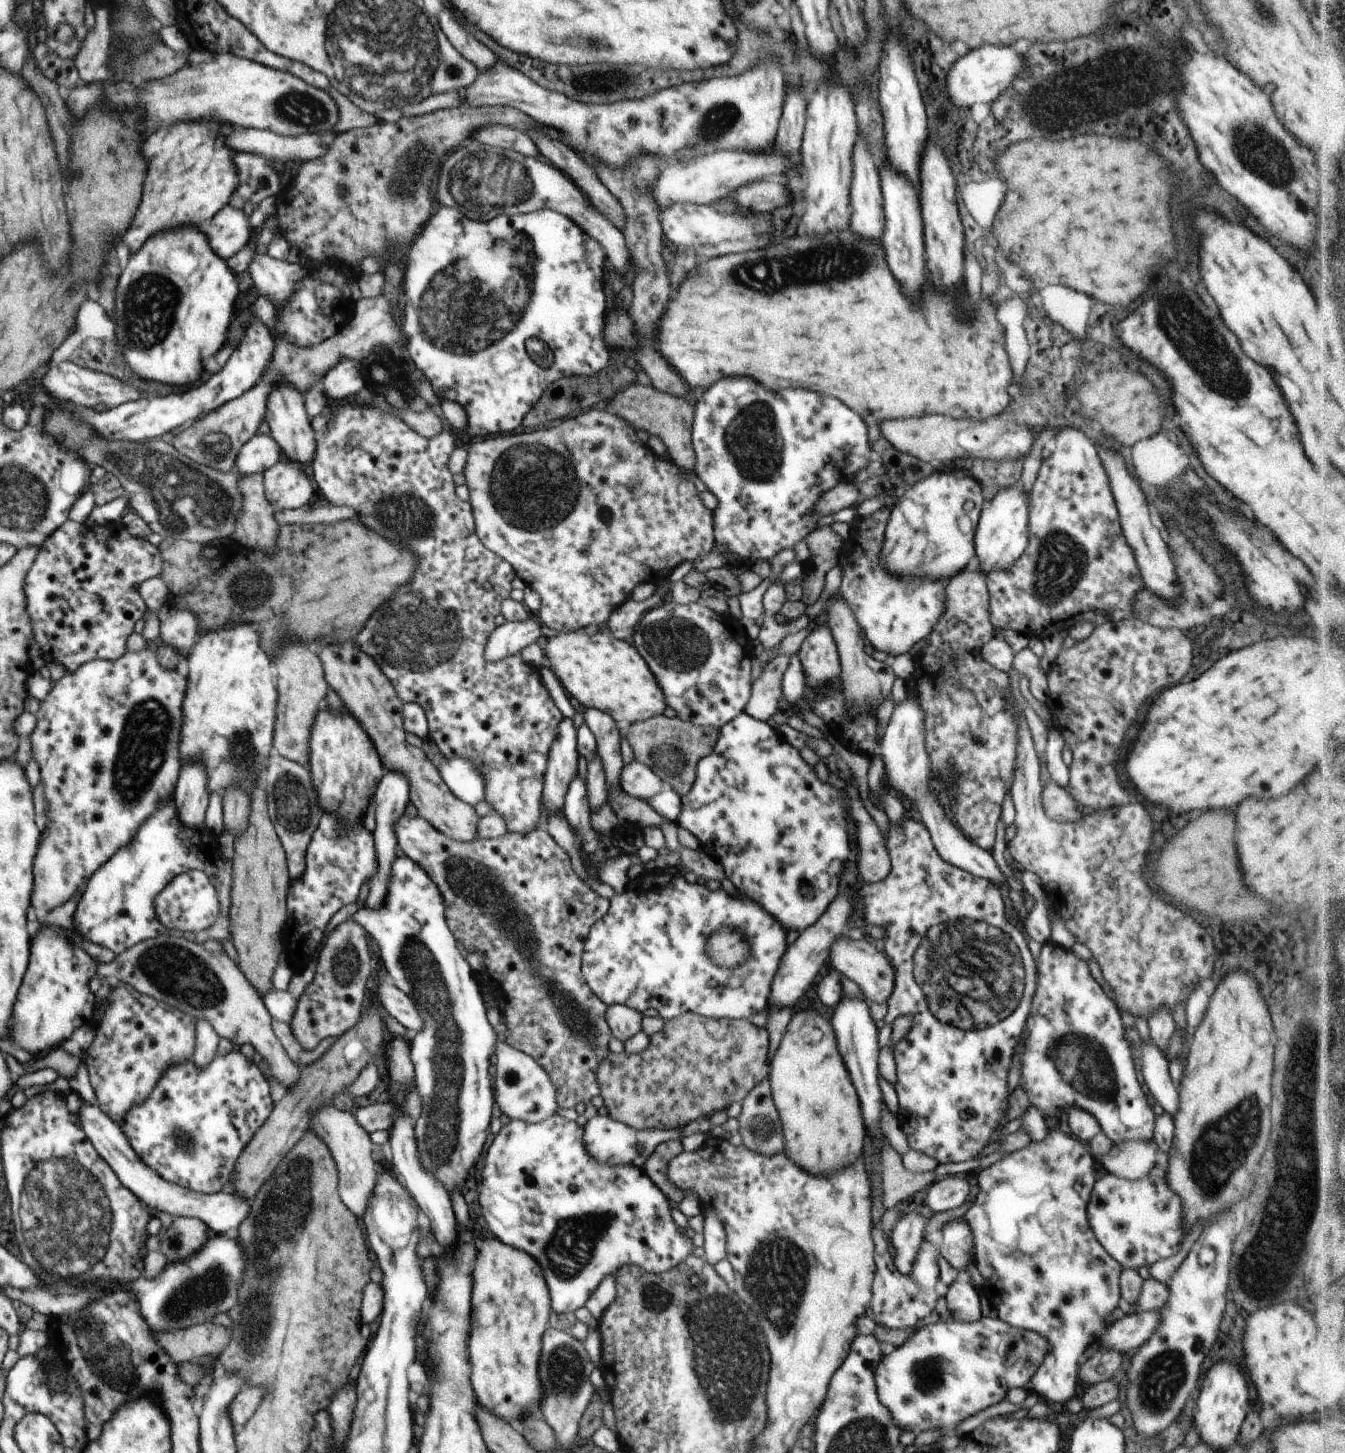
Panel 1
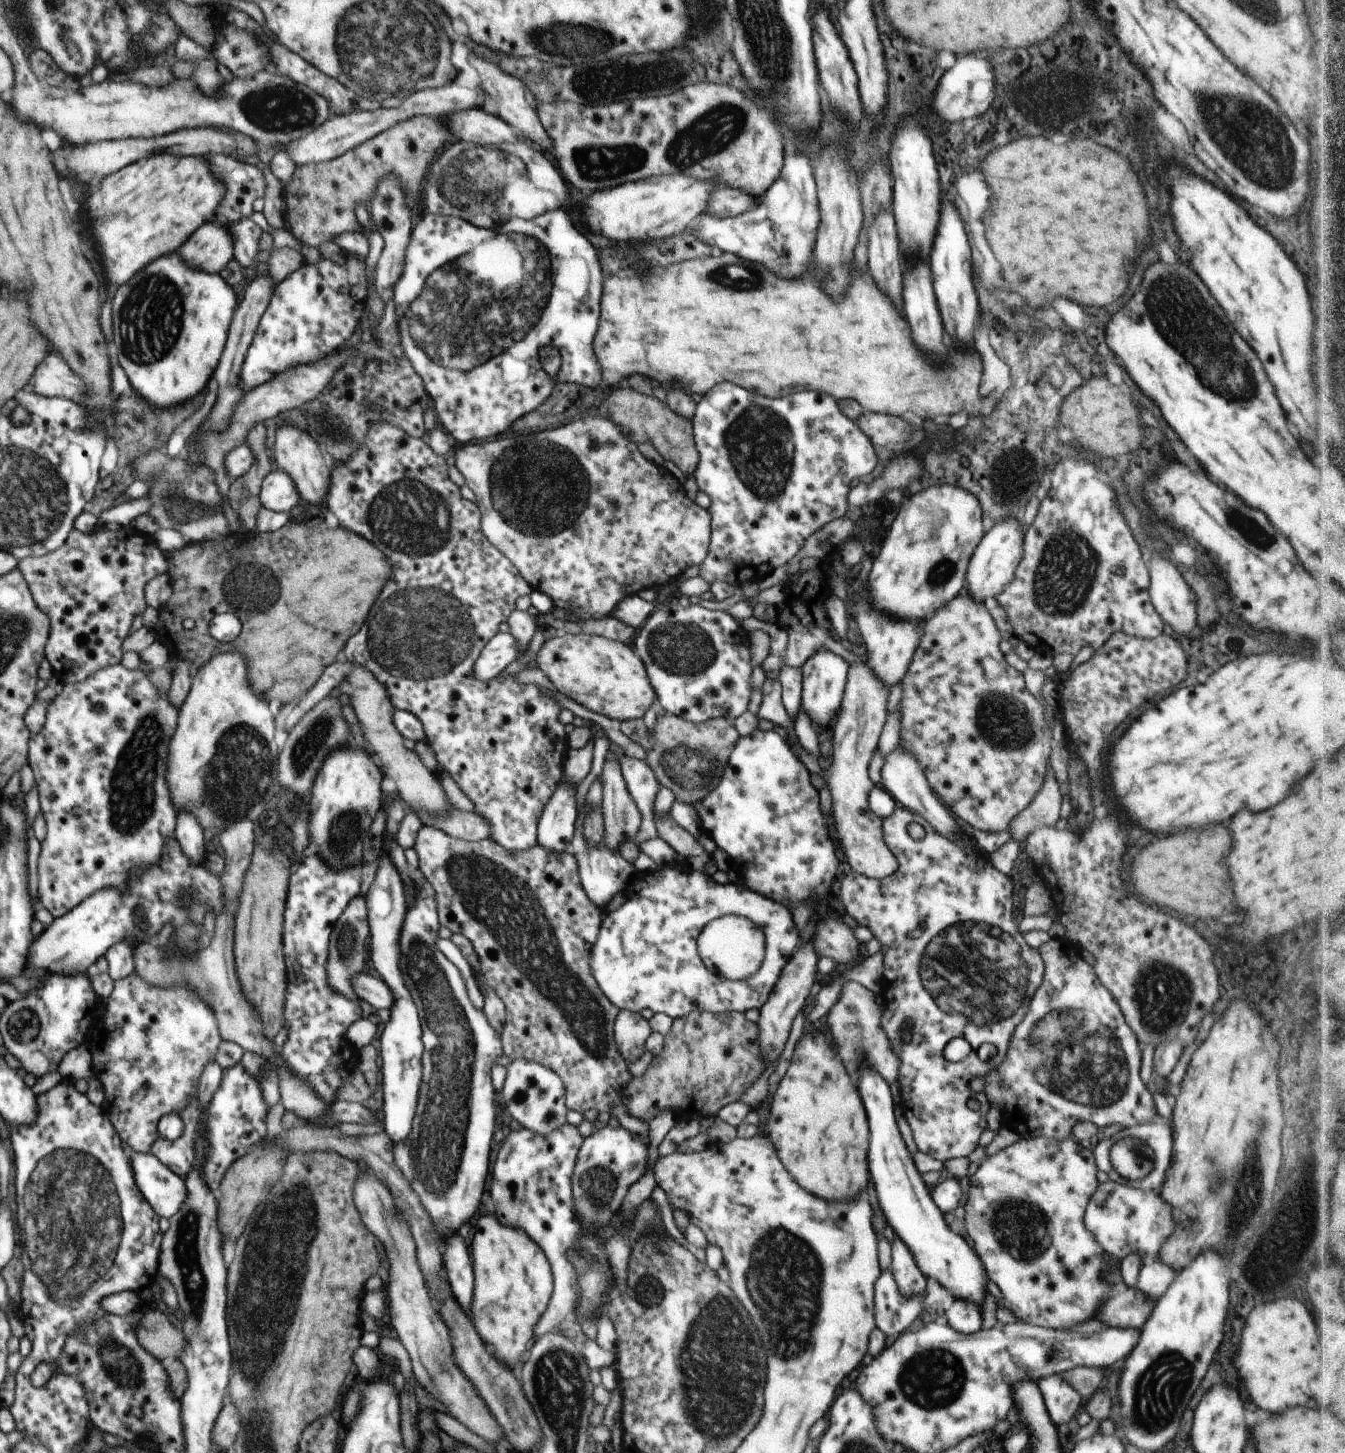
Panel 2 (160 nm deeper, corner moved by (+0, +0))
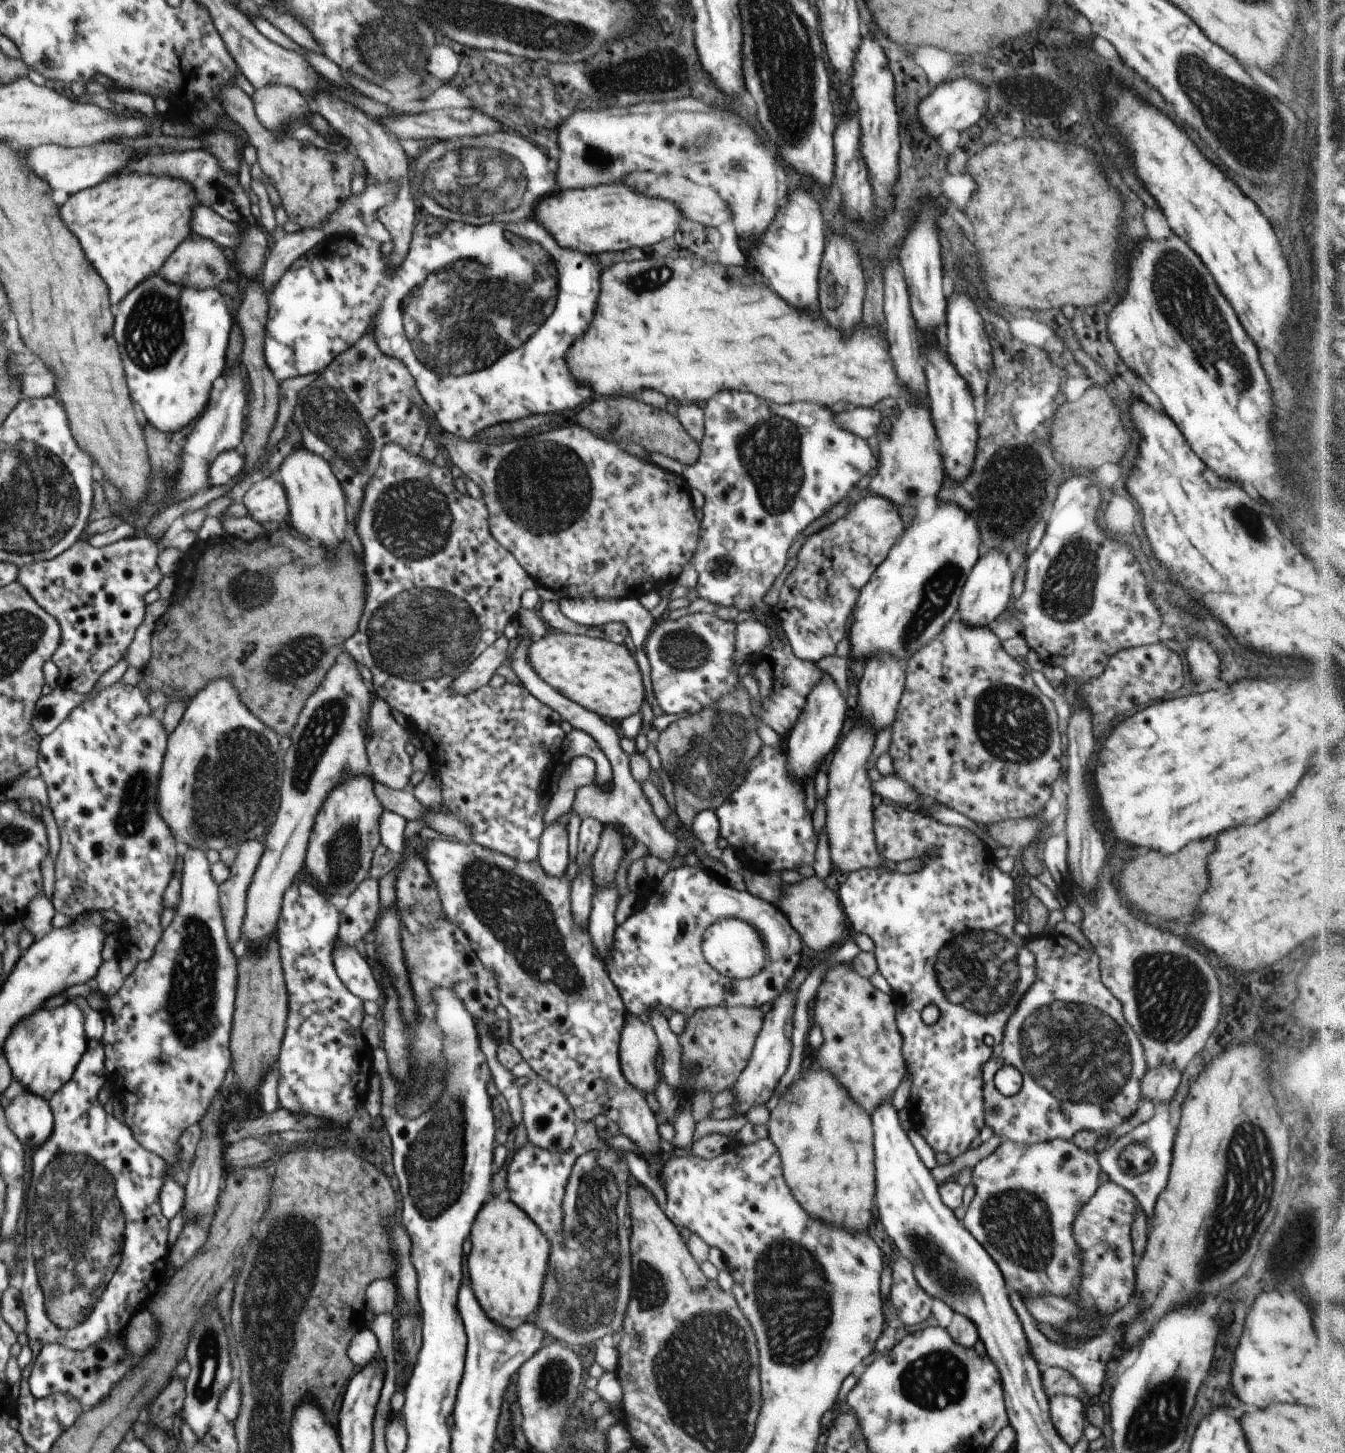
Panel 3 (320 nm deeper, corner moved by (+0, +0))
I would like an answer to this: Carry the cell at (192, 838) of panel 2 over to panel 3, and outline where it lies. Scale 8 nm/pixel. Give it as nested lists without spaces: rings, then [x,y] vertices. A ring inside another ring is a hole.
[[[184,846],[180,848],[180,850],[182,852],[182,855],[184,856],[184,869],[182,874],[180,902],[176,907],[176,912],[173,917],[173,920],[170,925],[163,930],[161,939],[157,942],[157,945],[155,946],[155,952],[152,955],[152,958],[138,962],[138,964],[135,966],[135,969],[124,979],[120,990],[116,994],[113,994],[111,997],[107,998],[106,1008],[100,1011],[101,1016],[105,1021],[105,1034],[104,1037],[101,1038],[101,1043],[102,1046],[105,1048],[105,1058],[107,1060],[107,1068],[109,1069],[106,1075],[106,1080],[110,1083],[114,1096],[120,1099],[121,1102],[125,1105],[124,1124],[128,1125],[128,1128],[130,1128],[130,1130],[133,1132],[135,1140],[138,1141],[140,1145],[142,1145],[146,1150],[149,1150],[151,1153],[158,1154],[158,1156],[161,1156],[167,1162],[168,1165],[171,1165],[172,1167],[177,1169],[179,1169],[181,1166],[181,1162],[178,1160],[178,1158],[181,1151],[179,1140],[182,1136],[182,1133],[186,1129],[189,1129],[192,1125],[198,1125],[203,1116],[209,1111],[209,1108],[211,1107],[211,1104],[213,1103],[215,1097],[219,1094],[219,1091],[222,1092],[222,1081],[224,1080],[224,1076],[226,1076],[228,1068],[231,1068],[231,1050],[229,1047],[229,1040],[231,1037],[231,1028],[233,1027],[233,1012],[235,1011],[235,1000],[238,980],[238,958],[236,957],[236,955],[234,955],[234,951],[232,951],[231,949],[231,944],[227,939],[227,930],[225,927],[221,902],[219,899],[219,885],[214,881],[212,875],[210,875],[210,865],[208,864],[208,859],[206,859],[206,853],[202,852],[200,849],[192,849],[188,846]]]

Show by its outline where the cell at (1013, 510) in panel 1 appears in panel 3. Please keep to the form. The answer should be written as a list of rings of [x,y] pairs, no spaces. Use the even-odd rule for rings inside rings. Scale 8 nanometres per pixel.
[[[994,548],[983,549],[981,558],[967,576],[956,616],[967,627],[991,627],[996,622],[996,618],[1007,610],[1012,602],[1012,580],[1013,573],[1010,571],[1006,556],[996,552]]]

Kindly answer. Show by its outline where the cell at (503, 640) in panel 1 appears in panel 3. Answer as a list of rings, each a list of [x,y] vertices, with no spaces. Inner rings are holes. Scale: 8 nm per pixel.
[[[498,637],[470,666],[458,675],[451,684],[451,691],[456,695],[467,695],[489,684],[496,669],[504,664],[508,652],[509,640]]]

